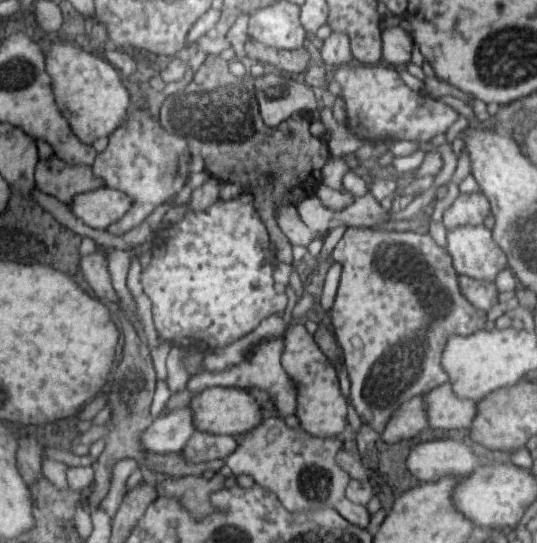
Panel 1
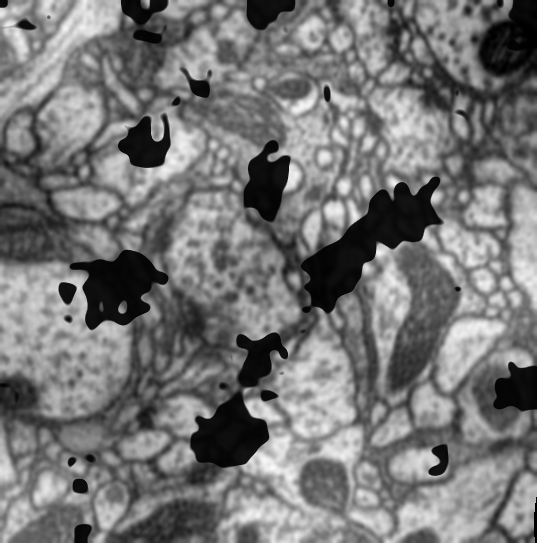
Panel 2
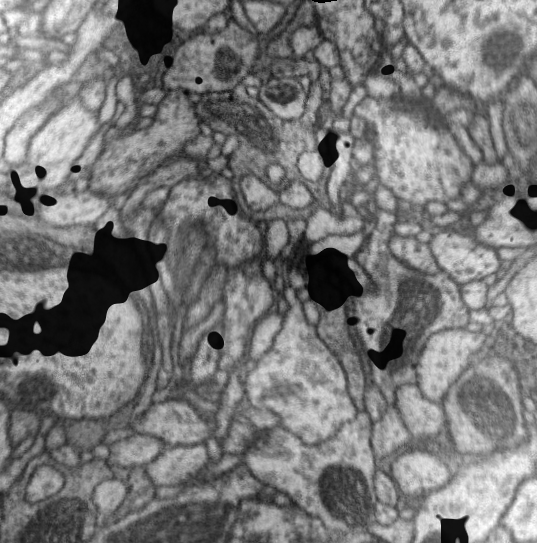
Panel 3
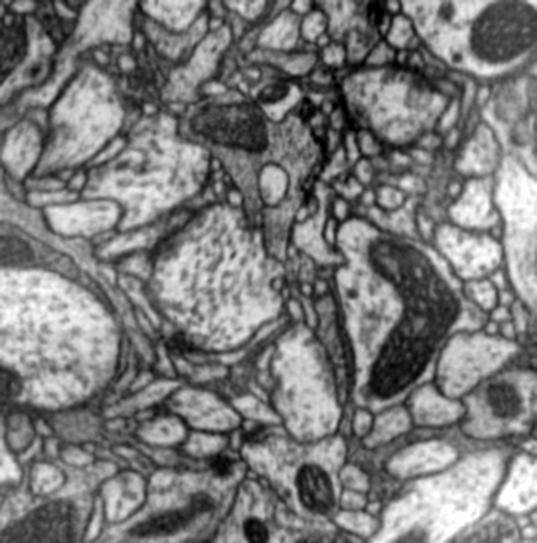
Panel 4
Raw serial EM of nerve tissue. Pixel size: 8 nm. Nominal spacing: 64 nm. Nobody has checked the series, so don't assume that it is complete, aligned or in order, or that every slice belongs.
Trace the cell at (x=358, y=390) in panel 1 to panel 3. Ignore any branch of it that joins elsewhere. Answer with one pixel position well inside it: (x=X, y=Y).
(x=410, y=306)

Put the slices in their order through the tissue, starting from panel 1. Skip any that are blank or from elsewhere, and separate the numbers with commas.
1, 4, 2, 3

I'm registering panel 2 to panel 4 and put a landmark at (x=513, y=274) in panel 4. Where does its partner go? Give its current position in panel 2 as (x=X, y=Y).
(x=512, y=264)

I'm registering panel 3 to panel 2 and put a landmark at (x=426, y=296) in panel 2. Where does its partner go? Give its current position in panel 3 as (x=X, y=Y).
(x=410, y=305)

